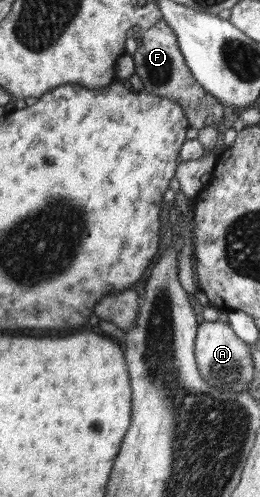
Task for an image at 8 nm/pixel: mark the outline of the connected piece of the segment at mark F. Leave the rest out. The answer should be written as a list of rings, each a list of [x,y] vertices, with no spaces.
[[[163,19],[143,30],[140,45],[137,45],[132,57],[135,73],[144,84],[143,91],[175,101],[183,109],[190,128],[198,130],[203,127],[217,128],[222,123],[224,106],[194,79],[180,51],[176,34]]]

